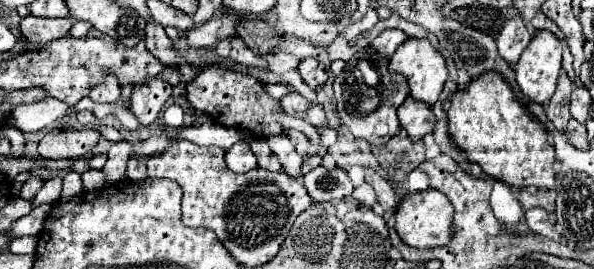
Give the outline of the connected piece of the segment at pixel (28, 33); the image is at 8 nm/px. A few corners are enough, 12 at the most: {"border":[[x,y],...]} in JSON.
{"border":[[25,16],[21,34],[33,46],[69,36],[73,20]]}

